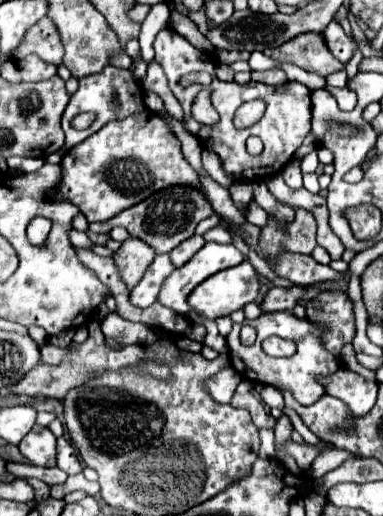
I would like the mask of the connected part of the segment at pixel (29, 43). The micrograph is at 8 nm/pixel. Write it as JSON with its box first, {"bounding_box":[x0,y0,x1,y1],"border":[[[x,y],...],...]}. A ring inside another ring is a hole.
{"bounding_box":[16,17,64,67],"border":[[[50,17],[40,19],[28,33],[20,49],[16,51],[16,57],[22,59],[30,53],[36,53],[42,61],[52,63],[60,67],[64,63],[64,45],[60,41],[58,29]]]}

